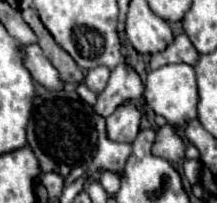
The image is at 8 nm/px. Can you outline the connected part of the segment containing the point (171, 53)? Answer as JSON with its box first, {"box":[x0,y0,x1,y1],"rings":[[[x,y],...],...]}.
{"box":[149,34,199,68],"rings":[[[181,34],[181,36],[175,36],[175,40],[163,52],[153,54],[149,64],[151,64],[151,68],[157,68],[159,62],[169,62],[169,64],[185,62],[185,64],[193,66],[197,62],[197,58],[199,58],[199,52],[195,54],[195,46],[191,44],[191,40],[185,34]]]}

